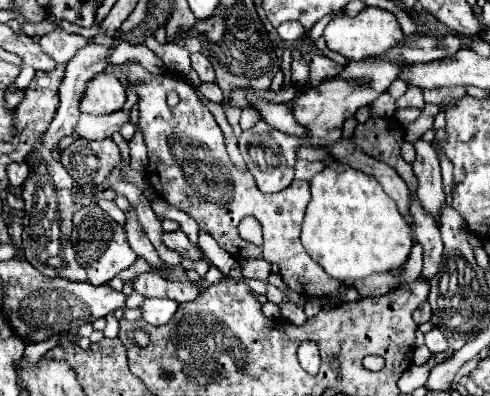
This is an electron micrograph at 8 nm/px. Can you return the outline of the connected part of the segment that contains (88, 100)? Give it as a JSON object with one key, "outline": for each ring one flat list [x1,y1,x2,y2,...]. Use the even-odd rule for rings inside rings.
{"outline":[[104,72,94,76,86,84,80,100,80,112,104,116,122,110,124,102,126,102,126,88,116,76]]}

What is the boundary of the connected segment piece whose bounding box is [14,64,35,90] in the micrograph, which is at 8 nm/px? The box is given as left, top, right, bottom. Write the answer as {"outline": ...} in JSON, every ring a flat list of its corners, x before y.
{"outline":[[22,64,21,67,23,68,21,69,20,74,18,75,14,83,21,90,25,90,34,77,35,70,26,64]]}

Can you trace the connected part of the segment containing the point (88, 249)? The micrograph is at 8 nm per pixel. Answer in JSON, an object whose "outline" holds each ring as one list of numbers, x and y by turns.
{"outline":[[96,202,84,204,76,214,74,214,74,230,72,230,72,244,76,250,76,260,78,264,86,270,88,282,94,286,108,284,118,272,126,270,134,260,134,252,128,246,126,232,122,226,118,226]]}

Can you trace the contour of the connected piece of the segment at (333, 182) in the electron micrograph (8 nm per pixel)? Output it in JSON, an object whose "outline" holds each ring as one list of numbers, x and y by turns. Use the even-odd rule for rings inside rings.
{"outline":[[332,160,320,174,310,180,310,192,312,200,306,208,300,240,306,252,324,268,328,276,342,280,344,284,352,284,350,280,360,280,374,272,394,270,406,262,412,248,410,226,402,220,398,206,390,200,390,196,386,196,386,192,382,192,382,186,374,180,374,176]]}

